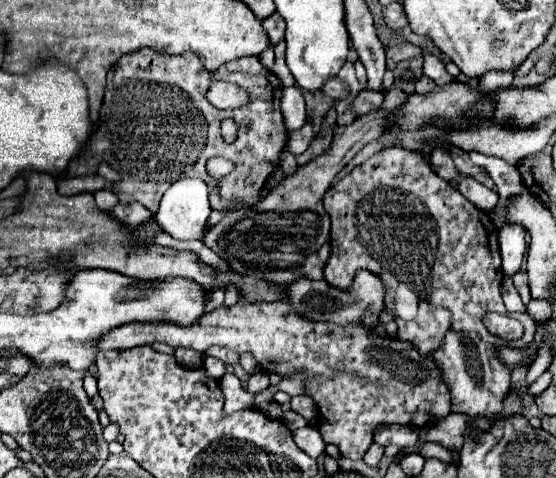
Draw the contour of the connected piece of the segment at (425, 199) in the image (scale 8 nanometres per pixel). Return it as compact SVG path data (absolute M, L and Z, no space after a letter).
M388 152L386 156L374 156L374 158L370 158L368 162L364 162L362 166L356 166L348 176L344 176L336 186L332 186L328 192L326 192L326 196L324 196L324 208L326 208L326 212L330 214L330 218L332 218L332 232L330 232L330 246L332 246L332 254L330 254L330 260L328 260L328 264L326 264L326 270L324 270L324 278L326 278L326 282L330 284L330 286L334 286L334 288L340 288L340 290L348 290L350 288L350 284L352 284L352 280L354 280L354 276L356 276L356 272L358 270L370 270L372 274L376 274L382 282L384 282L384 290L386 290L386 296L384 296L384 308L394 316L394 322L398 324L398 332L396 332L396 338L398 340L408 340L408 342L412 342L414 346L416 346L416 350L420 352L420 354L424 354L424 356L430 356L432 360L434 360L434 364L440 368L440 372L442 372L442 378L444 378L444 382L446 382L446 386L450 386L450 396L452 396L452 412L464 412L466 416L472 416L472 418L476 418L476 416L480 417L488 417L494 414L499 414L503 408L504 398L506 398L509 389L510 389L510 378L512 374L512 370L496 356L496 350L504 344L512 344L512 342L504 342L504 340L500 340L500 338L496 338L496 336L492 336L492 334L488 334L488 330L484 328L484 324L482 324L482 316L486 314L486 312L490 312L490 310L494 310L494 312L500 312L500 314L506 314L506 316L512 316L512 318L518 318L522 324L524 324L524 336L528 336L526 340L516 340L514 344L512 344L512 348L524 348L524 346L528 346L532 340L534 340L534 334L536 334L536 322L528 316L528 314L510 314L508 310L506 310L506 306L504 306L504 302L502 302L502 294L500 294L500 286L502 286L502 266L500 266L500 250L498 250L498 230L496 230L496 234L494 234L494 222L492 222L492 218L486 214L486 218L484 218L484 214L478 210L478 208L474 208L474 204L472 202L468 202L456 188L452 188L446 180L442 180L438 174L434 174L432 172L432 168L422 160L422 156L420 156L420 152Z

